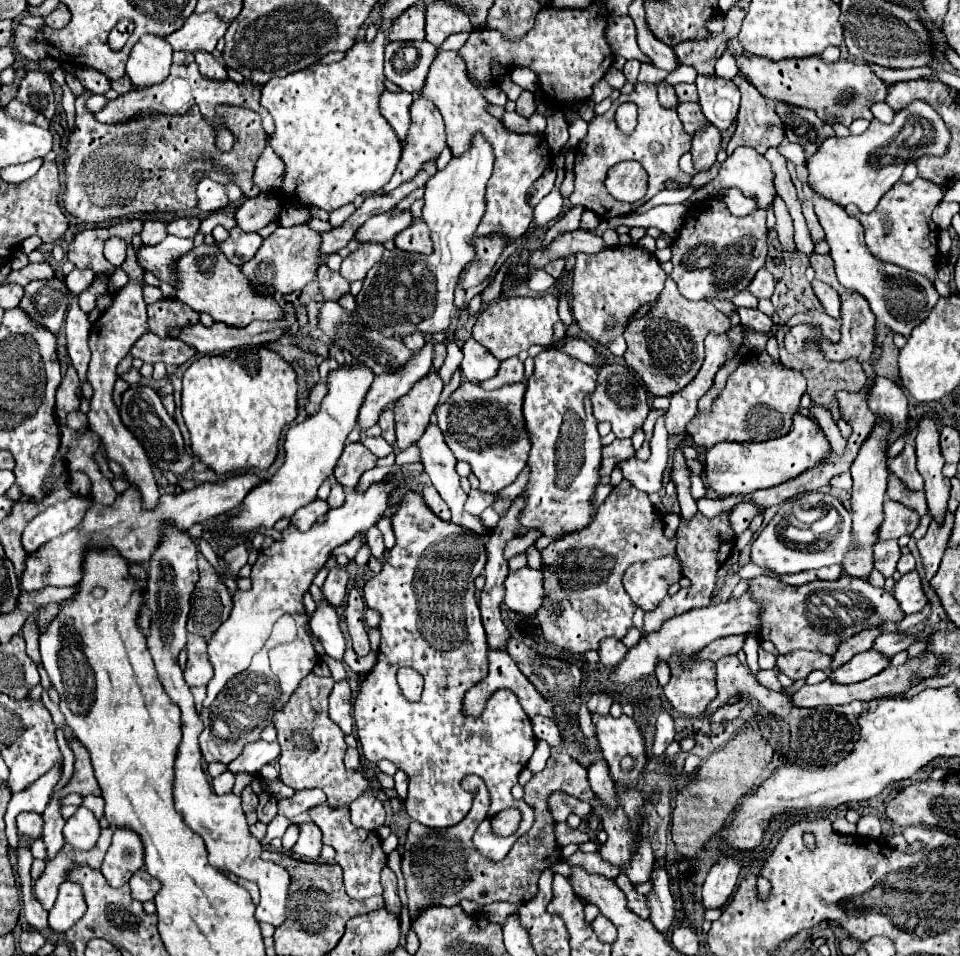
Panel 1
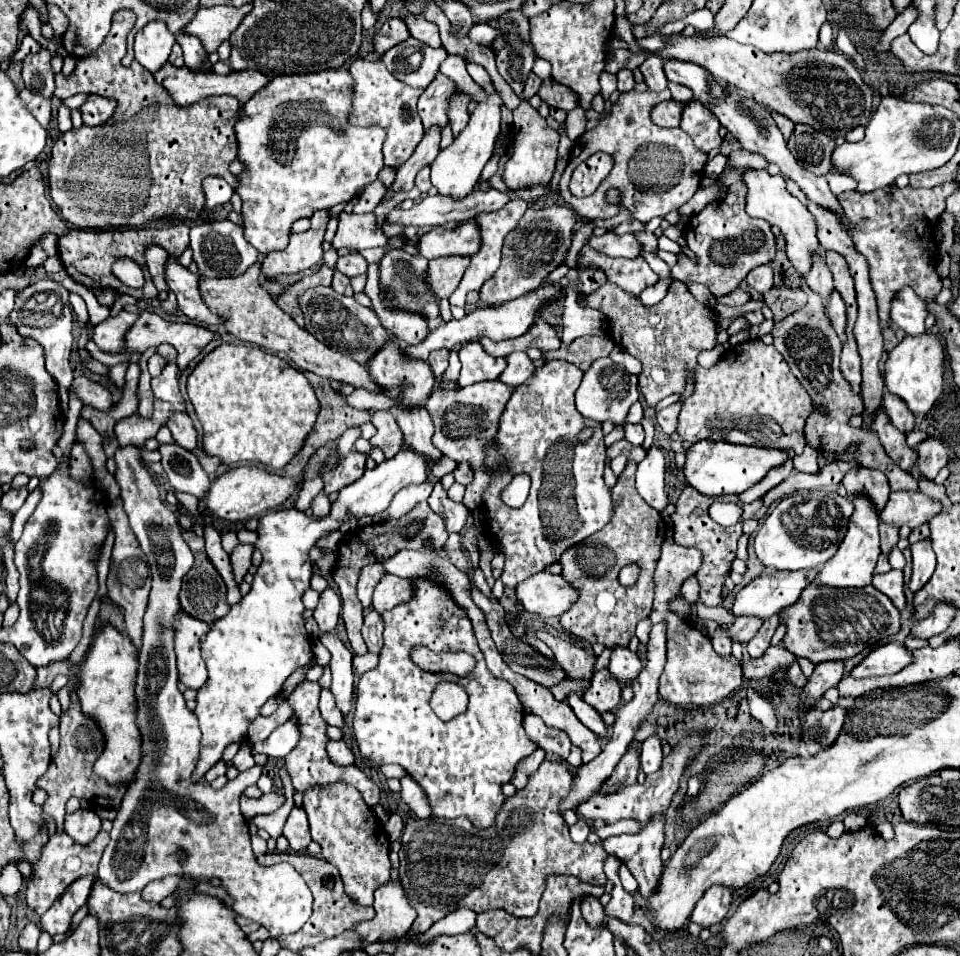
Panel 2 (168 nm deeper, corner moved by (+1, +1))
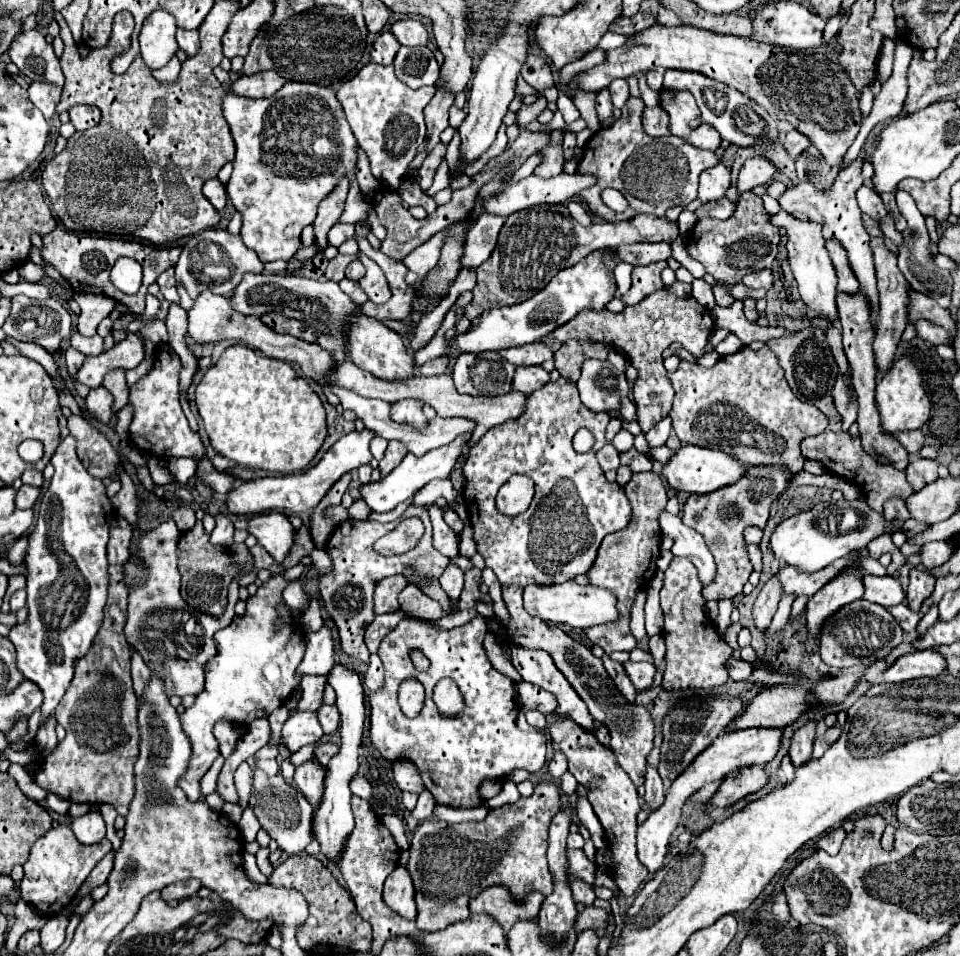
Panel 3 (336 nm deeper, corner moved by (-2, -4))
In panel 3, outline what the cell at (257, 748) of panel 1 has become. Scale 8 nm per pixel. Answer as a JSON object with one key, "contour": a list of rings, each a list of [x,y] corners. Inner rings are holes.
{"contour":[[[296,712],[292,714],[284,728],[282,728],[282,740],[284,740],[284,748],[294,754],[298,752],[302,746],[318,742],[322,738],[322,728],[320,722],[316,718],[314,712]]]}

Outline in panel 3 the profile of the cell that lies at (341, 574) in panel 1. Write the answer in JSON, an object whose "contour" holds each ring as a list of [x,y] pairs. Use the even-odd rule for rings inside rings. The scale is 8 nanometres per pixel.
{"contour":[[[324,624],[320,630],[306,636],[306,656],[300,664],[304,674],[326,674],[334,664],[334,640],[330,624]]]}

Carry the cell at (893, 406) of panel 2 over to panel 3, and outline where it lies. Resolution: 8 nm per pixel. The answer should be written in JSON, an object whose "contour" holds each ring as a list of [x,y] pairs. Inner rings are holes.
{"contour":[[[908,430],[908,432],[898,432],[896,438],[900,440],[900,444],[910,452],[916,454],[922,446],[924,446],[924,436],[922,430]]]}

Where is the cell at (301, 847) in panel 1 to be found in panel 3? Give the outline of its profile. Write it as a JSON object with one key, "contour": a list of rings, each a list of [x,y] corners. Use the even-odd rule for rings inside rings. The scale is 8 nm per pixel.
{"contour":[[[254,768],[254,792],[250,804],[254,806],[260,826],[268,830],[270,838],[274,838],[286,854],[300,854],[314,840],[314,810],[308,800],[298,790],[294,790],[282,776],[268,778],[260,768]]]}

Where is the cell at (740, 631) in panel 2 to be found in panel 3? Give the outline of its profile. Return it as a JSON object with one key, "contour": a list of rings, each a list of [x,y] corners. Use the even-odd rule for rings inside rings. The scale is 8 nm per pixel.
{"contour":[[[774,578],[770,582],[766,582],[752,606],[752,620],[754,620],[754,626],[764,632],[768,626],[770,626],[770,620],[776,612],[776,606],[780,602],[780,596],[778,596],[778,584],[774,584]]]}

